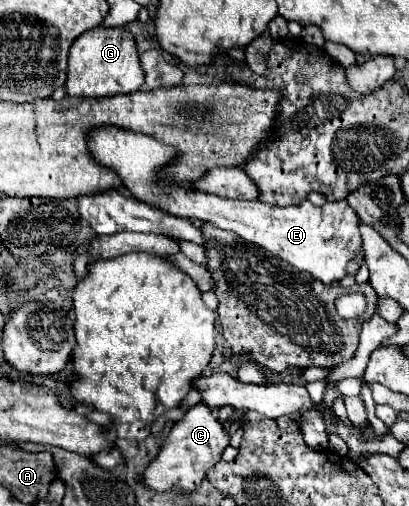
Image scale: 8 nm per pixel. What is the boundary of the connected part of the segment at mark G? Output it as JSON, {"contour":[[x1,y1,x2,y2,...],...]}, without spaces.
{"contour":[[97,26,83,32,69,52,69,74,65,90,71,96,103,98,113,94,131,94,143,84,143,68,139,62,135,36,127,28,103,28]]}

